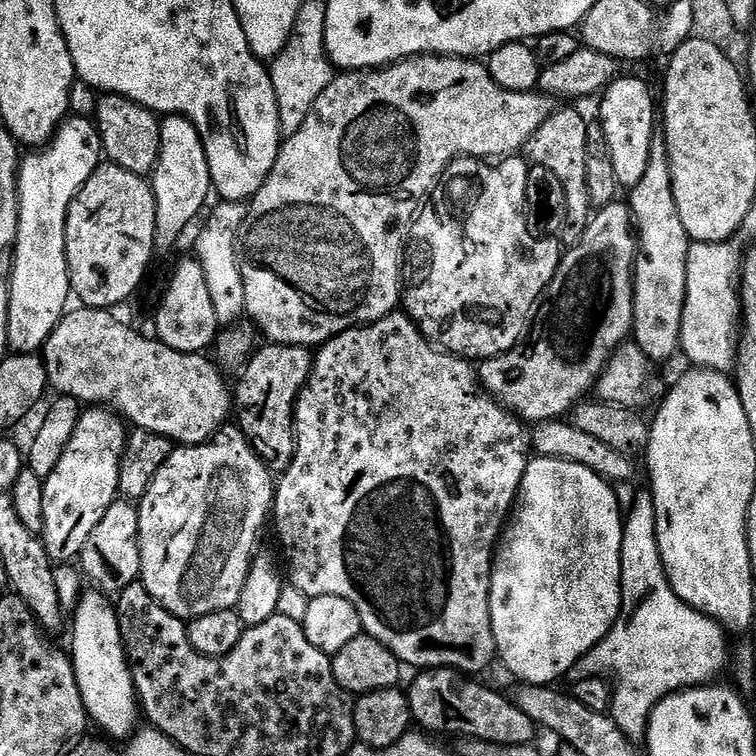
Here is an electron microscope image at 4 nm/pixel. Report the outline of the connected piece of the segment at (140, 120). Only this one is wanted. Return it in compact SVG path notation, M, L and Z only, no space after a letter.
M104 94L99 98L101 100L96 104L94 123L100 130L103 155L111 163L130 170L135 176L151 177L160 157L161 117L124 96Z

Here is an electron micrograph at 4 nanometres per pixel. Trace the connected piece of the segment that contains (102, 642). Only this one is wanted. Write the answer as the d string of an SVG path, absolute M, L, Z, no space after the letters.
M91 591L83 593L74 612L76 618L70 622L70 630L72 626L70 655L74 674L78 690L82 694L82 702L88 711L89 721L95 727L97 724L105 732L101 732L105 737L113 741L124 739L127 741L135 736L141 727L142 709L137 699L132 665L125 651L122 620L119 615L116 617L110 602L112 600L104 592Z

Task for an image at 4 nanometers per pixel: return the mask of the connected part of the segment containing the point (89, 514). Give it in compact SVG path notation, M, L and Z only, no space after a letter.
M92 406L81 411L77 429L66 446L61 462L43 481L42 539L53 561L75 561L88 540L92 539L92 532L102 522L103 516L118 500L120 467L129 433L125 421L107 407Z

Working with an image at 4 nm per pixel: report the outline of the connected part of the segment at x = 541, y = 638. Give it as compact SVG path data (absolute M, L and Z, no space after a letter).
M532 458L528 461L528 469L524 475L524 483L522 485L522 496L524 500L524 509L520 512L520 536L524 539L524 544L528 548L540 548L545 544L549 548L549 552L545 554L544 560L548 565L544 568L544 573L539 572L539 568L543 566L544 560L540 556L532 556L528 560L528 576L520 576L516 580L516 584L512 584L508 588L508 600L512 603L512 608L508 608L504 612L504 617L495 621L496 629L496 646L498 649L499 659L504 659L504 664L520 679L524 684L542 684L545 686L555 685L556 680L560 680L595 644L600 644L603 640L609 639L610 633L616 627L621 619L620 607L626 603L624 594L624 571L622 570L622 546L624 545L624 525L625 517L620 516L620 500L616 497L616 492L609 481L603 480L601 476L594 470L590 470L586 466L582 466L578 462L570 462L569 460L555 460L554 458Z

